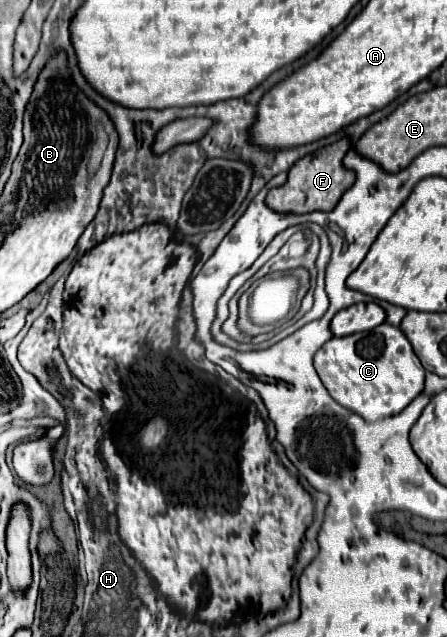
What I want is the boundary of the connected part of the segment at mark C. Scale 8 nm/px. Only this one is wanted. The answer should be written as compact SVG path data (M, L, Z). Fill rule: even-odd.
M383 323L371 331L329 339L315 353L315 369L329 395L365 421L377 421L403 411L421 391L425 369L399 327Z

